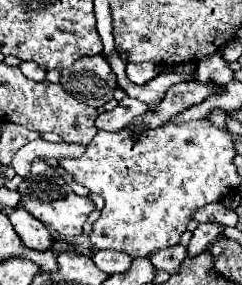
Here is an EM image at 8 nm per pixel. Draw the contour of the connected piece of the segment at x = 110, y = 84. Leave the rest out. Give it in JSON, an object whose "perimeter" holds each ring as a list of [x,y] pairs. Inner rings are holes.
{"perimeter":[[[91,55],[61,71],[61,83],[75,99],[81,99],[91,107],[101,107],[113,99],[117,77],[103,55]]]}

